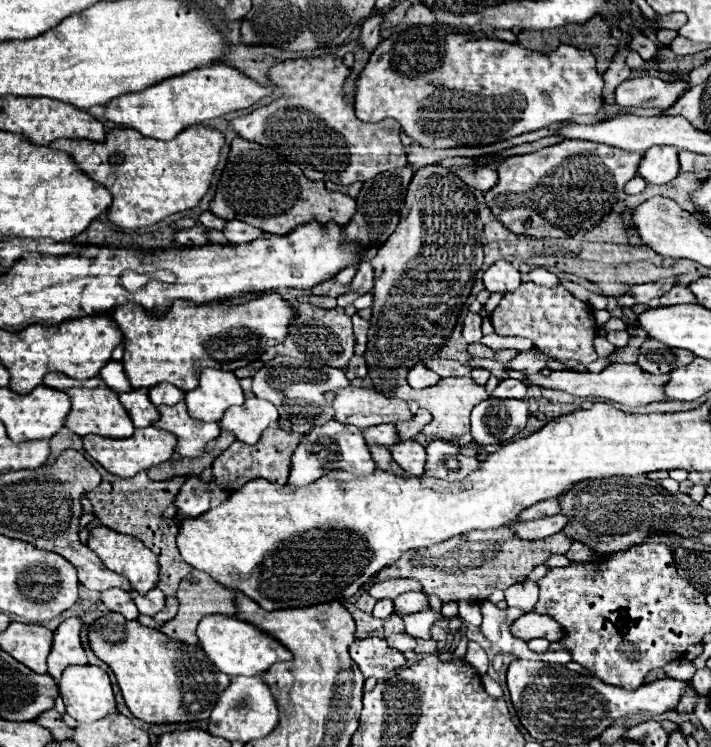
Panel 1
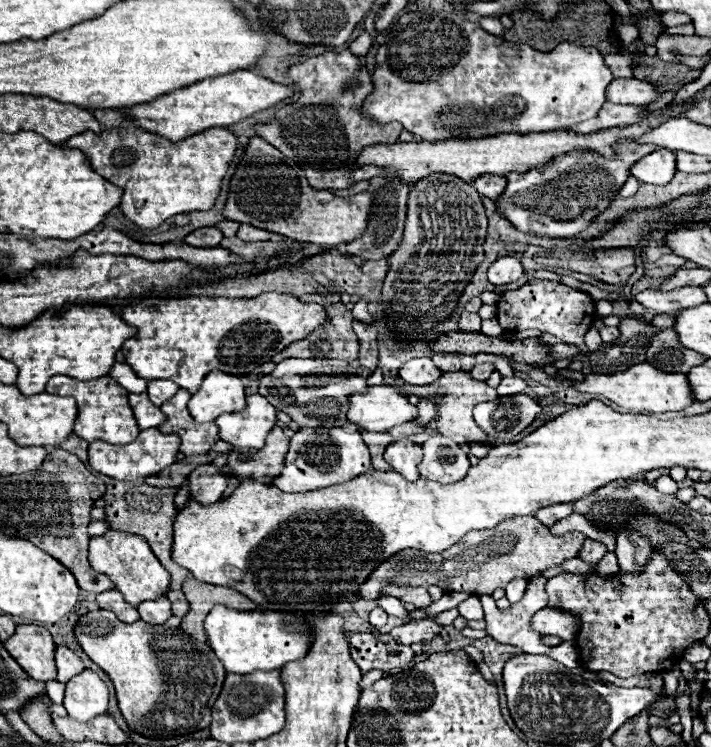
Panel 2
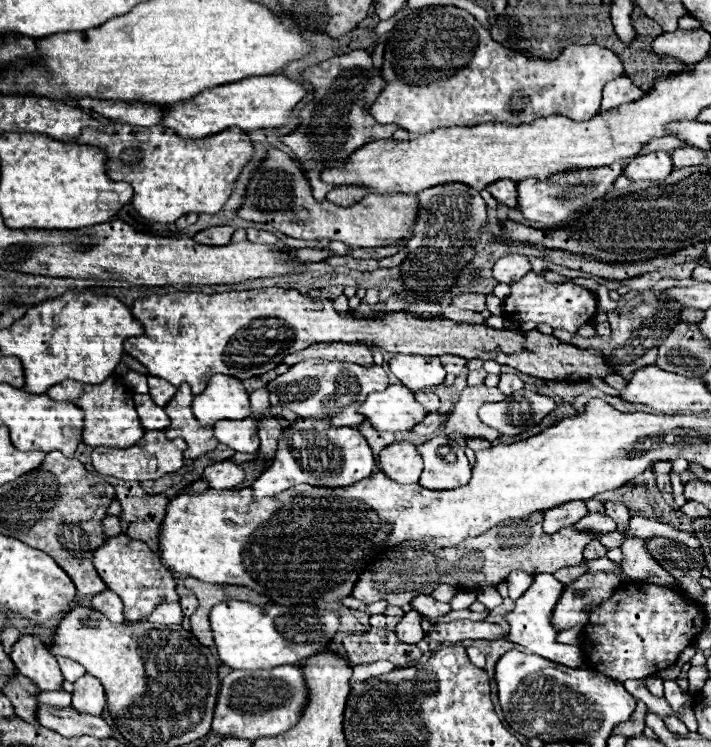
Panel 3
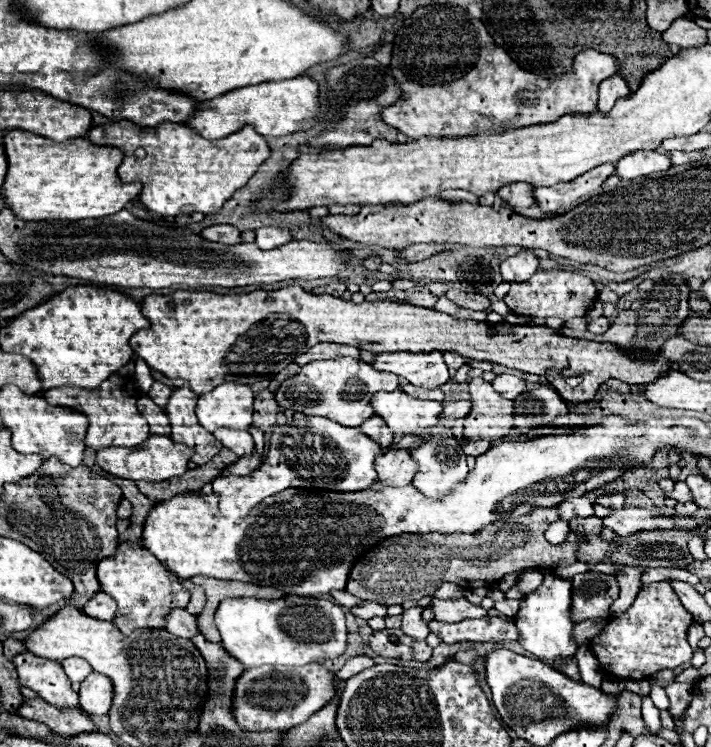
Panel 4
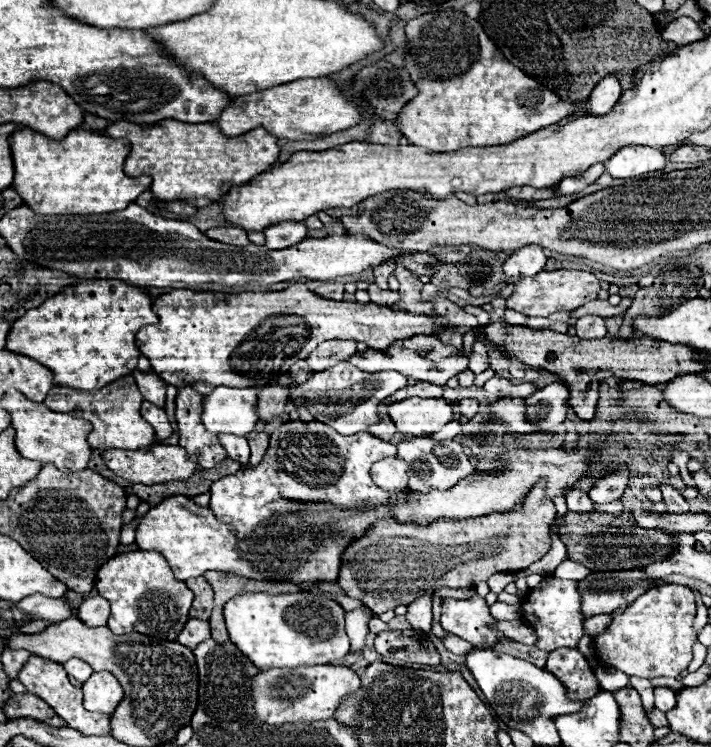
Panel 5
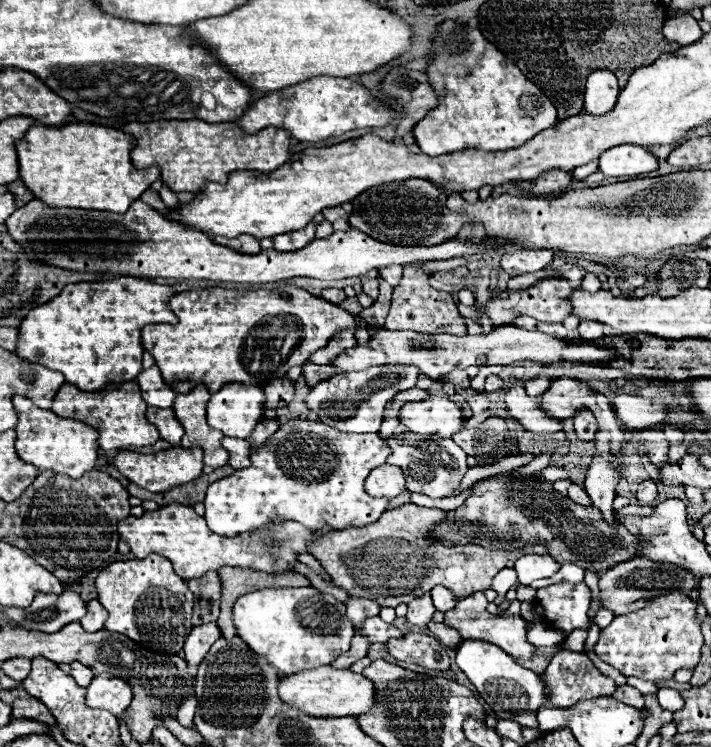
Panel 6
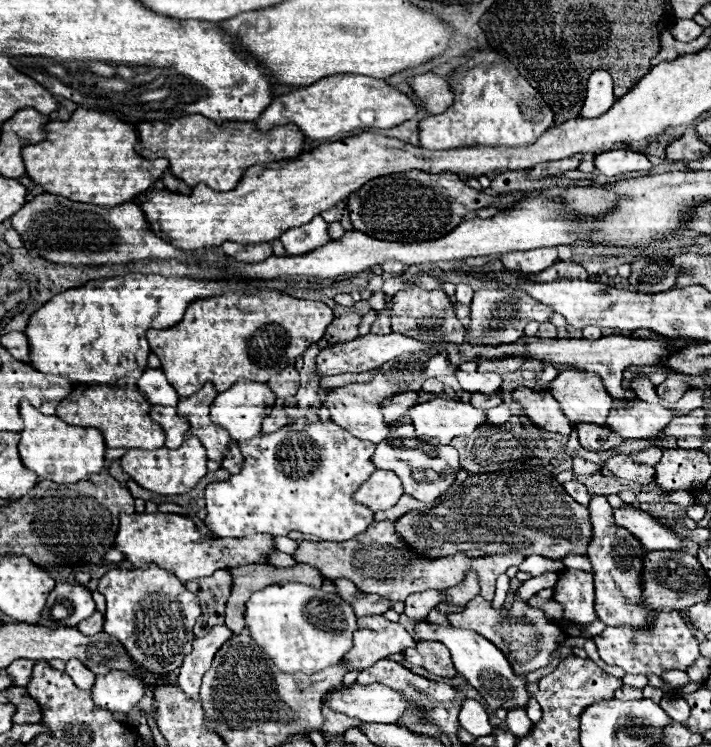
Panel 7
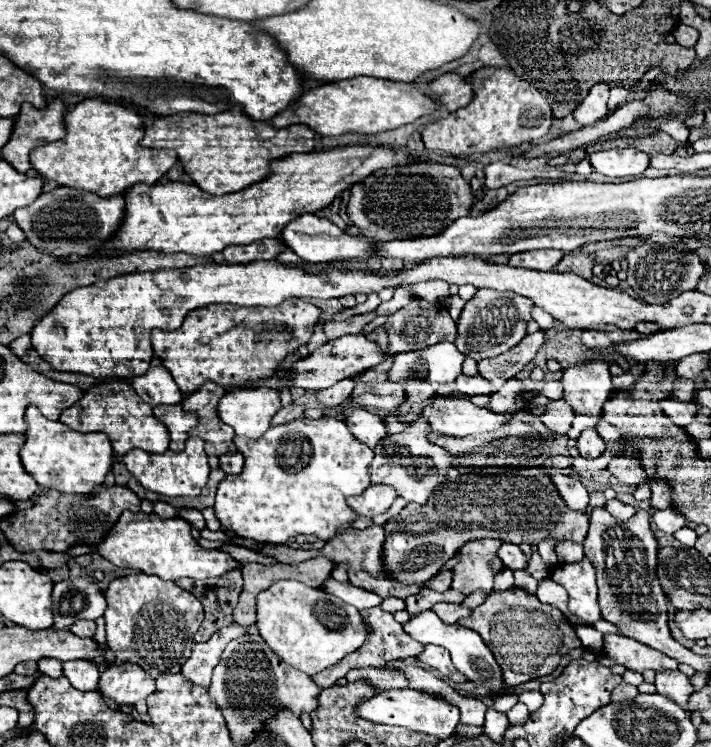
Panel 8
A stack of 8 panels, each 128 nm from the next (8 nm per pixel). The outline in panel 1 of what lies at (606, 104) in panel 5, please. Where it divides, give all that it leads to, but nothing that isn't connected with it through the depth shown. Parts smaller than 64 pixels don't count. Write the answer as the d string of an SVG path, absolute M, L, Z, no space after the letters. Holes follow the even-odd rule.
M656 76L626 80L616 88L616 104L668 110L686 92L686 82L664 82Z

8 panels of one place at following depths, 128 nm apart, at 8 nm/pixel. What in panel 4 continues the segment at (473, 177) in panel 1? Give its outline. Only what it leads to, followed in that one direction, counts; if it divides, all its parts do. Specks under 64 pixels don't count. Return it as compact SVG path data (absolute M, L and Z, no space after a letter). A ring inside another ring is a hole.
M514 182L514 184L508 184L508 186L502 186L498 192L496 192L506 204L510 206L532 206L534 204L534 196L532 196L532 186L528 186L526 182Z

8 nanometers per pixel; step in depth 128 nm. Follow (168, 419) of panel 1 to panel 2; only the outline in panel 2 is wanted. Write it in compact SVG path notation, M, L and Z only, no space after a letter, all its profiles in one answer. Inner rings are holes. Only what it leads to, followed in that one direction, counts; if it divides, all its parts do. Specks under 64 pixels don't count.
M180 390L176 398L172 398L172 402L165 402L160 406L160 410L166 414L166 422L160 424L158 428L166 434L176 432L180 436L182 440L180 452L184 456L206 454L220 436L214 422L200 426L198 422L194 422L194 418L190 418L188 408L186 408L188 400L190 400L190 392Z

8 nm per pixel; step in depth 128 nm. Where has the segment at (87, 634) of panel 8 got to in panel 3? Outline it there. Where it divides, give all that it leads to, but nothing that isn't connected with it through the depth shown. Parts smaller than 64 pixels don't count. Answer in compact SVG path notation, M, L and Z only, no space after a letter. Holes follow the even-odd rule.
M106 590L104 594L96 594L96 596L92 598L92 608L94 608L94 610L100 610L102 614L106 614L112 622L124 624L122 600L118 598L118 594L112 594L110 590Z

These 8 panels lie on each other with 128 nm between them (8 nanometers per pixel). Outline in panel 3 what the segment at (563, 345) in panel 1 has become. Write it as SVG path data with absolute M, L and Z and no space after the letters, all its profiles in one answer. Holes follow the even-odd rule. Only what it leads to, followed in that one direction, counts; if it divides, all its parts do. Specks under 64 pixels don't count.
M528 272L520 282L512 284L512 292L504 300L504 318L510 322L534 322L534 324L548 324L552 328L562 328L570 334L576 334L582 324L592 322L598 310L598 302L594 292L576 286L572 282L546 282L544 276Z

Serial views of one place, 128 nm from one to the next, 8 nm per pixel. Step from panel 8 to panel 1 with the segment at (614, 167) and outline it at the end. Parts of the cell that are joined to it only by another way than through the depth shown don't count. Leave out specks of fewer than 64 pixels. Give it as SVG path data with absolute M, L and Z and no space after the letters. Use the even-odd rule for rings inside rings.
M652 146L638 166L638 174L650 184L668 184L678 172L678 150L674 146Z

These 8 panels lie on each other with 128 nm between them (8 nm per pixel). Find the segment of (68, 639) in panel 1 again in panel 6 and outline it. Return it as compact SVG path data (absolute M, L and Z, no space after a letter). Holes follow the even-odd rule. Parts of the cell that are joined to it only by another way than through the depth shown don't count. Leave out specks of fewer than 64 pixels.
M72 662L70 666L72 666L72 678L74 678L80 686L86 688L86 686L90 684L90 680L94 678L92 670L88 670L88 666L84 666L84 664L80 664L80 662Z

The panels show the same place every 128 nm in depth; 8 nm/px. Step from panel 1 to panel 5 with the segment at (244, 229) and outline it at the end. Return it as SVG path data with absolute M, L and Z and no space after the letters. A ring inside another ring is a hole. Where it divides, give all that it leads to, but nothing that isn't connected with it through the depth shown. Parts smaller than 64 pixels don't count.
M304 222L272 224L268 230L264 230L264 236L266 236L268 250L290 248L306 238L306 224Z

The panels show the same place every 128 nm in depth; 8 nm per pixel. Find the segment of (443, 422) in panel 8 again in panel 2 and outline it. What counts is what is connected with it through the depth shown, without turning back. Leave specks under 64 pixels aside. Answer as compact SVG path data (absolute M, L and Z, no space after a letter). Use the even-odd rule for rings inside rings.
M370 386L364 394L352 394L348 398L348 422L368 432L386 432L392 426L410 422L418 416L414 404L392 386Z

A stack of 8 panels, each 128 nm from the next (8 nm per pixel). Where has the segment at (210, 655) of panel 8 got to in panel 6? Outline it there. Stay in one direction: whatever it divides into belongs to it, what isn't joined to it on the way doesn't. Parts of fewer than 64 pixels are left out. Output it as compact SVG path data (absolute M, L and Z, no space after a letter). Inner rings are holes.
M216 622L210 624L202 624L202 626L194 626L192 632L188 634L186 642L184 642L184 658L188 662L190 668L190 676L196 676L198 664L204 660L206 652L210 650L210 646L220 638L220 630L216 626ZM190 694L190 696L182 702L180 712L178 712L178 716L176 716L176 720L178 720L184 728L192 728L192 726L194 726L194 724L192 724L194 708L196 708L196 698L194 698L194 694Z

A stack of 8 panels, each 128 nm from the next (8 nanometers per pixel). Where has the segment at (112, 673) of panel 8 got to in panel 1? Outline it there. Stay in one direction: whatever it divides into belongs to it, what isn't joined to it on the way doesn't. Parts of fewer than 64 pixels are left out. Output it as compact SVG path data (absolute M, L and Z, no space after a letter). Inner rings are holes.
M68 666L62 672L58 686L66 712L82 724L96 722L116 712L110 678L98 666Z

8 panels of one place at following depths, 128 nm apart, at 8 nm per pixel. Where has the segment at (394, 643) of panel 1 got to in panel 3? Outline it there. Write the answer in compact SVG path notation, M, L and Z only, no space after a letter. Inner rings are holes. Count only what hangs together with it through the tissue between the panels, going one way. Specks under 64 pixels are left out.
M410 610L404 614L404 618L398 622L396 626L396 636L402 640L402 642L420 642L424 638L424 630L420 626L420 614L416 610Z

